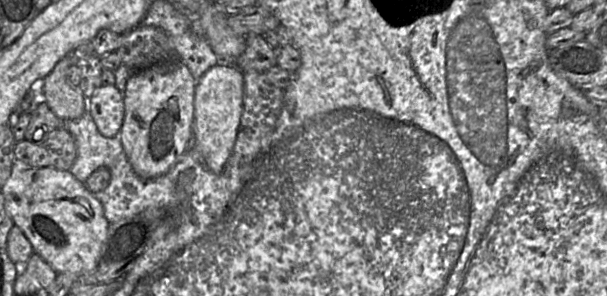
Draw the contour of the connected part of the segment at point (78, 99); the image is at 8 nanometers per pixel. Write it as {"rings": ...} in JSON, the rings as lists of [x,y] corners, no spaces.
{"rings":[[[68,57],[60,60],[53,70],[42,82],[43,92],[46,102],[54,114],[63,120],[77,119],[81,117],[87,110],[87,99],[78,87],[72,87],[67,81],[67,71],[71,66],[71,62]]]}

